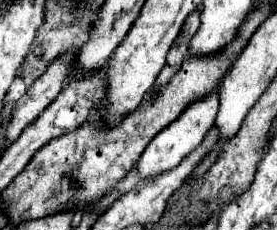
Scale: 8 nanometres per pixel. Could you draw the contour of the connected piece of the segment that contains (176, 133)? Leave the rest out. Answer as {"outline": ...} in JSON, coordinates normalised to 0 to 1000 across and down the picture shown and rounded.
{"outline":[[[783,396],[755,404],[740,430],[718,430],[711,448],[697,448],[690,465],[675,465],[653,491],[653,517],[632,517],[617,543],[603,543],[588,570],[574,570],[567,596],[552,596],[552,613],[531,630],[531,648],[516,657],[502,709],[495,709],[495,743],[509,778],[531,778],[545,761],[574,761],[588,743],[617,743],[632,735],[690,657],[704,657],[740,587],[762,570],[769,535],[776,535],[776,500],[783,500]]]}

